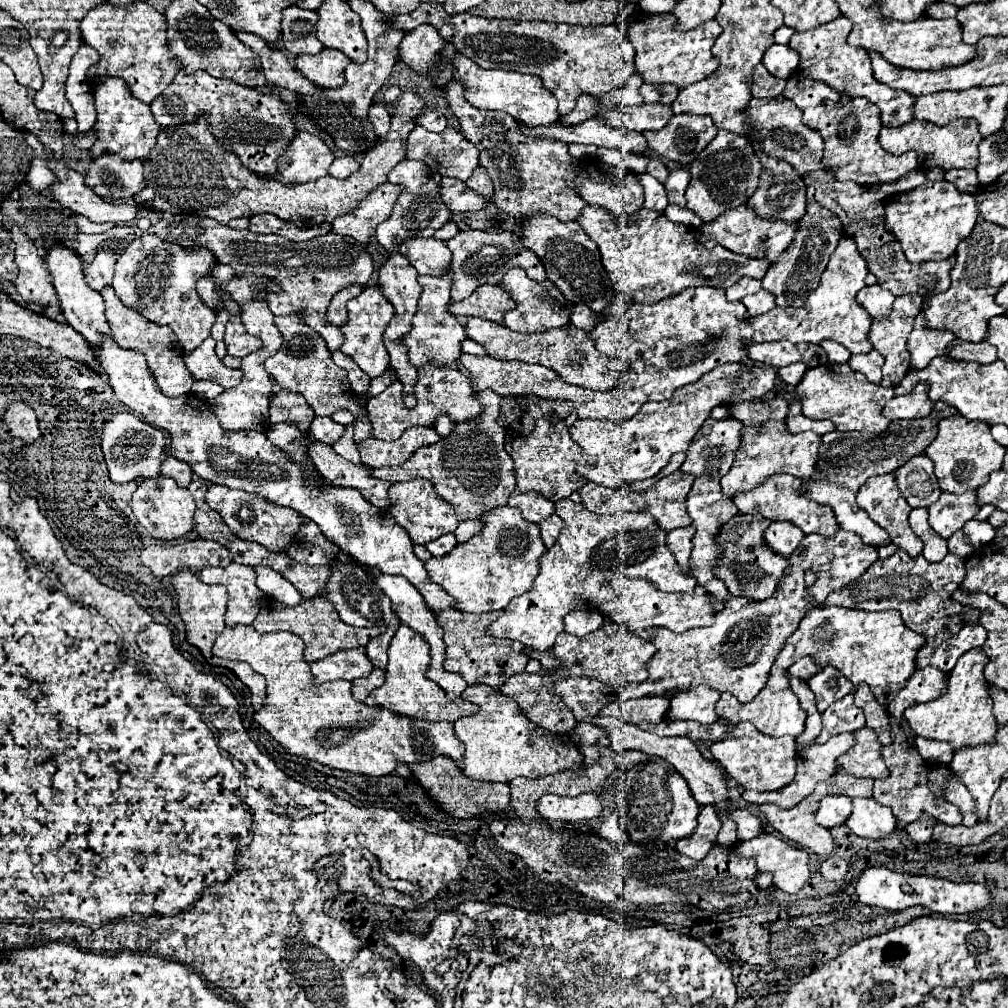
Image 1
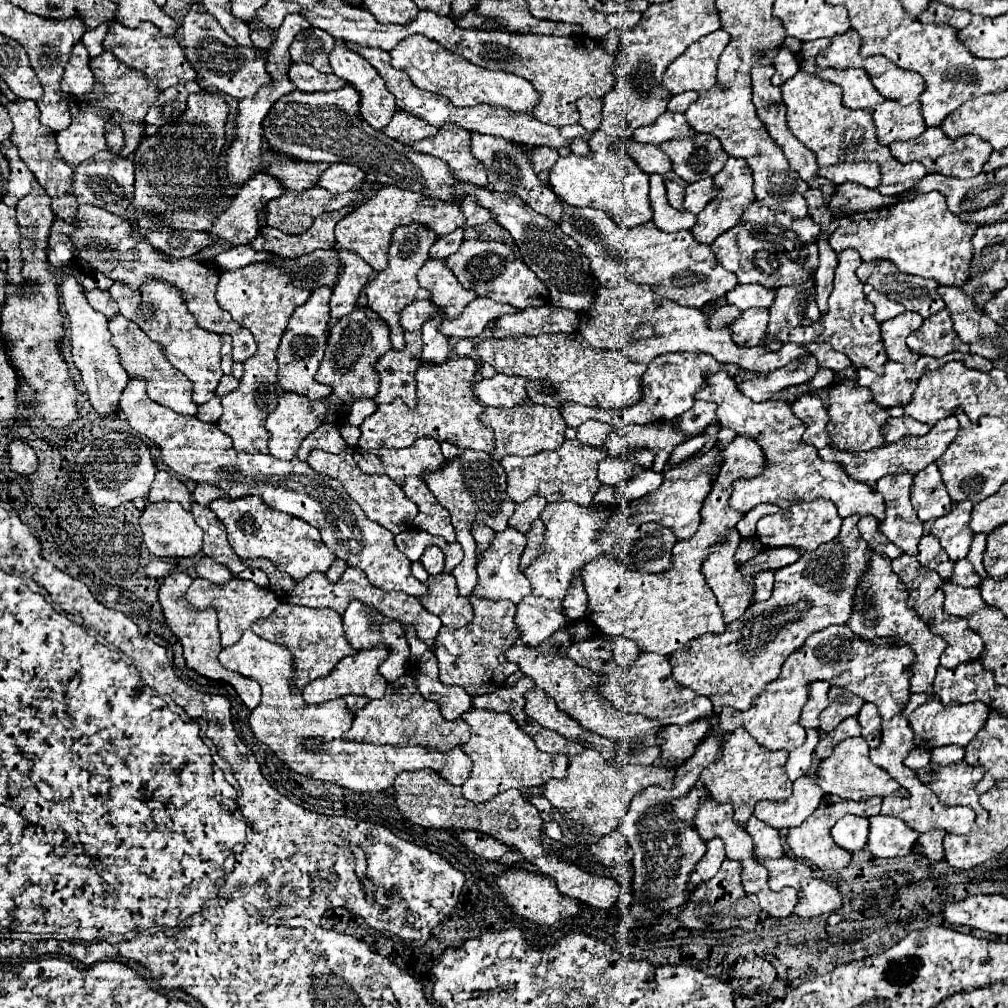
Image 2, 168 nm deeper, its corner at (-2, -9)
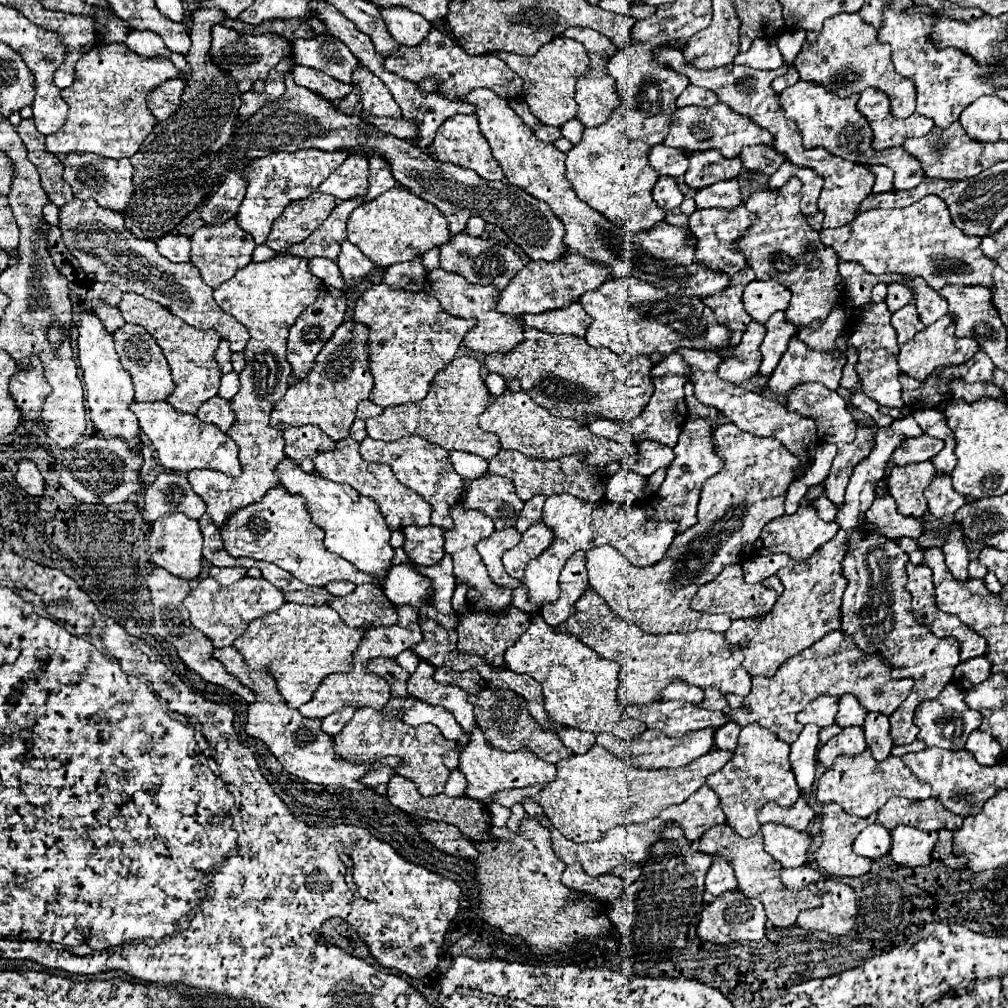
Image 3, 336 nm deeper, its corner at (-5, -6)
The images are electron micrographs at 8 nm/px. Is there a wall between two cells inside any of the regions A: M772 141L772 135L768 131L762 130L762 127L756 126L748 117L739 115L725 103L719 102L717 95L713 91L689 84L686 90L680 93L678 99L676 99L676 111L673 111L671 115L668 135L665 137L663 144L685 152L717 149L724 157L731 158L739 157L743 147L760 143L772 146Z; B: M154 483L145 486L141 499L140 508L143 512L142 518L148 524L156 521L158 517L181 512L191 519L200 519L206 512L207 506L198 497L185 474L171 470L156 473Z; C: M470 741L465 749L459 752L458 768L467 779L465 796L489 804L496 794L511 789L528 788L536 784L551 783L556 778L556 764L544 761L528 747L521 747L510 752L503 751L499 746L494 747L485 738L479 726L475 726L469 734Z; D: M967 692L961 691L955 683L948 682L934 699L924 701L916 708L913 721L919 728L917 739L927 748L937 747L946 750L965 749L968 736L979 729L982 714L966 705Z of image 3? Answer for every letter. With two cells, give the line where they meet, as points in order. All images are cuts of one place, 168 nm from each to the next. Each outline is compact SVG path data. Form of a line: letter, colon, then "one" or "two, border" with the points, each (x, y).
A: two, border (718, 102), (710, 106), (684, 105), (676, 108)
B: one
C: one
D: one

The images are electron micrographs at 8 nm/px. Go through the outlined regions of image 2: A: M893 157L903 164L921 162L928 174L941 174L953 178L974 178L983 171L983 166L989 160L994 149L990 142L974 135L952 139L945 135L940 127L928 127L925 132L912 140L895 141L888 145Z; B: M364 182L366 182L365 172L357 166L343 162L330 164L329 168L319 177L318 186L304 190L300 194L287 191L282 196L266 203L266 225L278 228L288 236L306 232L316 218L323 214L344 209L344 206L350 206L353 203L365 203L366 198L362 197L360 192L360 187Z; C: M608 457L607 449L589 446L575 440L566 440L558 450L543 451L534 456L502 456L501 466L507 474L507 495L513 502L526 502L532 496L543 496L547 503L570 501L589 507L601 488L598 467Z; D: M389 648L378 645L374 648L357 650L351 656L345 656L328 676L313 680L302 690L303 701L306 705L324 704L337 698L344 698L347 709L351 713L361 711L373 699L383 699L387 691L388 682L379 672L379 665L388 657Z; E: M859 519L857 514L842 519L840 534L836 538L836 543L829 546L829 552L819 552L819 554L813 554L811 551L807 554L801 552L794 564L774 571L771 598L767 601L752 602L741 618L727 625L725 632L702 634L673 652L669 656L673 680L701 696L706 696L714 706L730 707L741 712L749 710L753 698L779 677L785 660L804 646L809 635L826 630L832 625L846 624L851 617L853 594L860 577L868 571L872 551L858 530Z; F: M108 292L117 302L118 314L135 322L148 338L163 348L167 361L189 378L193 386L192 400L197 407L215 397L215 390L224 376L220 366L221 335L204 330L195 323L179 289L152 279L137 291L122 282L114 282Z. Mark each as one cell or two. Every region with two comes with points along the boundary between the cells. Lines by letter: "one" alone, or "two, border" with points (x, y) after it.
A: one
B: two, border (318, 186), (331, 193), (342, 193), (359, 189)
C: one
D: two, border (343, 697), (354, 694), (370, 699)
E: one
F: one

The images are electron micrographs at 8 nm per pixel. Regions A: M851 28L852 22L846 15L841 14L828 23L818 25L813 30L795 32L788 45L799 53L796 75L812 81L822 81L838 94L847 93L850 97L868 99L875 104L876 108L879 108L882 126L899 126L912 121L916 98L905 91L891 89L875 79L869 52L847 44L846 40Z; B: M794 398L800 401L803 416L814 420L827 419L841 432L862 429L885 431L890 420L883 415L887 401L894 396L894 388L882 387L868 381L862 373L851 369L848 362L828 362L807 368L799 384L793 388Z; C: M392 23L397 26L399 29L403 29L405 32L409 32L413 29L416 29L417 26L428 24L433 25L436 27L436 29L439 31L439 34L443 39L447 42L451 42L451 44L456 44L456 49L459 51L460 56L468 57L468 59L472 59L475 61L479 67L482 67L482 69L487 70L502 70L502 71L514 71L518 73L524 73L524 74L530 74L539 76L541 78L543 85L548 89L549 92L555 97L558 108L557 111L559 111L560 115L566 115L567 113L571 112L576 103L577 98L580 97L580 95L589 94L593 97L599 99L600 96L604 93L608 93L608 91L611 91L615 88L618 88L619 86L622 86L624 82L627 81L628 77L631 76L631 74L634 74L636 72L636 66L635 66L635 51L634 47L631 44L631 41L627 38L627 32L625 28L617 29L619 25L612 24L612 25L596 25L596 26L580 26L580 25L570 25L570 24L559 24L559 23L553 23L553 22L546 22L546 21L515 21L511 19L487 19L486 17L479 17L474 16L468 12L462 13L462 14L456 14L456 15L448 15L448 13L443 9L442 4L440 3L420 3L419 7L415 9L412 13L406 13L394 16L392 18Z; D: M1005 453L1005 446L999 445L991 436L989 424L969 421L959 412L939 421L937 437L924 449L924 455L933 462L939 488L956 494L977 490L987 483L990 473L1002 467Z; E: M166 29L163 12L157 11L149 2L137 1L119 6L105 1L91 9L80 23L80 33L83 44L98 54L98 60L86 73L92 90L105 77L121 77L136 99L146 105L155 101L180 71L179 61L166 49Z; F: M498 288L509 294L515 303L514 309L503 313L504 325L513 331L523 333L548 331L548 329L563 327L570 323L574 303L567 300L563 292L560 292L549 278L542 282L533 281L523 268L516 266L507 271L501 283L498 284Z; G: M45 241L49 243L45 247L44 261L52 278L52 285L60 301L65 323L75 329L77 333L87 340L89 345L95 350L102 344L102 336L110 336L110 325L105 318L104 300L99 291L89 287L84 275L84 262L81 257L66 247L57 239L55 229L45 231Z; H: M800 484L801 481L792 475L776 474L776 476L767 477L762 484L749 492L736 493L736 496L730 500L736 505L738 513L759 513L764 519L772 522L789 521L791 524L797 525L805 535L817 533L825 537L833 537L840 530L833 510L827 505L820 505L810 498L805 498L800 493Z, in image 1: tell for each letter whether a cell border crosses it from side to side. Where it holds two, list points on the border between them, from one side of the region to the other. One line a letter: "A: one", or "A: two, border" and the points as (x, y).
A: one
B: one
C: one
D: one
E: one
F: one
G: one
H: one

